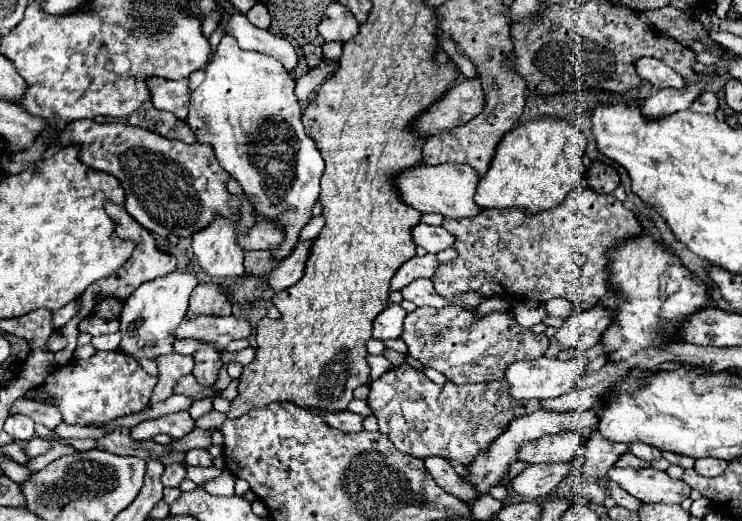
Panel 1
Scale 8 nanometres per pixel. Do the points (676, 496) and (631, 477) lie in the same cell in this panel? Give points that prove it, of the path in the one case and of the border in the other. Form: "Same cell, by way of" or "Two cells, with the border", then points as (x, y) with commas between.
Same cell, by way of (653, 487)

